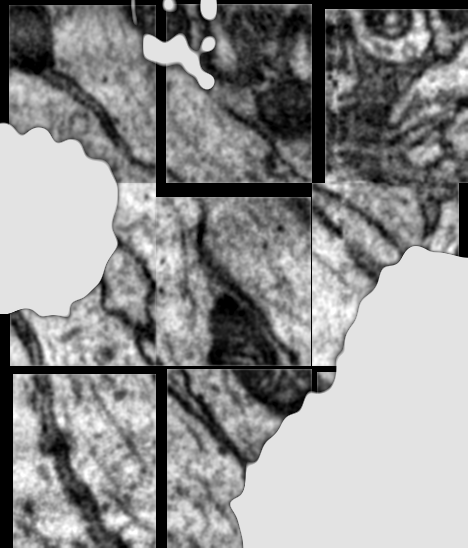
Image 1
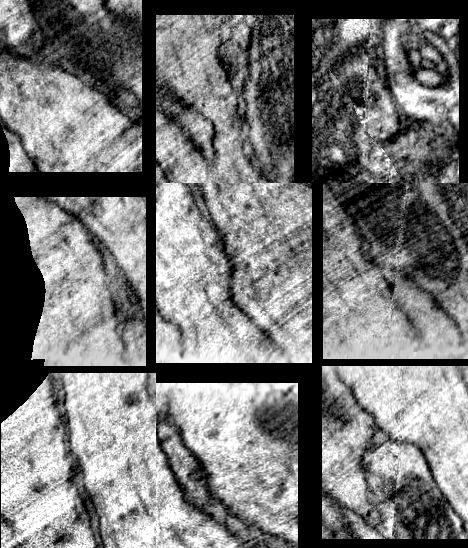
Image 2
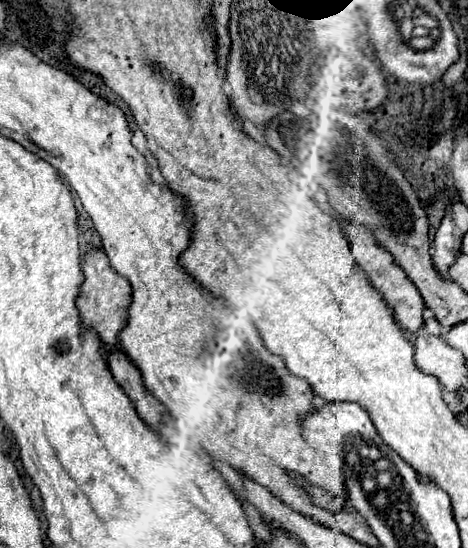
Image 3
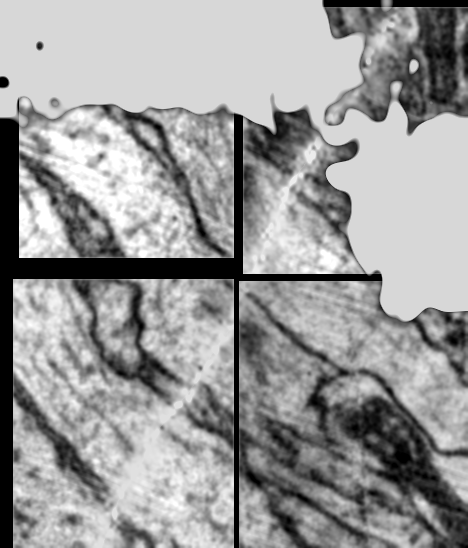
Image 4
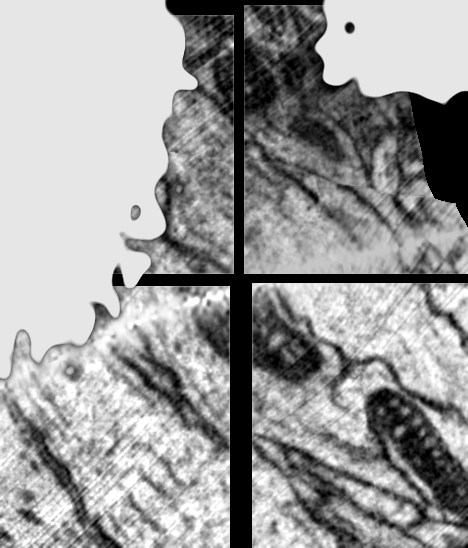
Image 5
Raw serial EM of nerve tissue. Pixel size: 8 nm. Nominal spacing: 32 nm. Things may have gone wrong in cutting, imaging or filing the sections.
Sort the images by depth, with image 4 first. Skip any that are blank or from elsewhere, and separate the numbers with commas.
4, 2, 3, 5, 1

